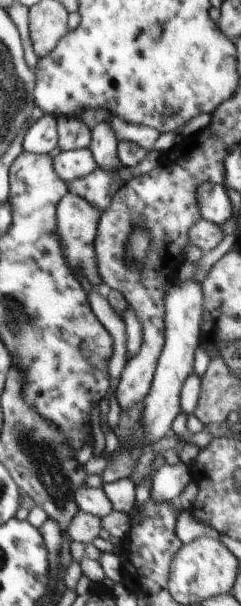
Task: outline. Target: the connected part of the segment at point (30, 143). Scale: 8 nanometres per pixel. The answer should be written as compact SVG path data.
M43 116L27 129L22 146L27 152L49 154L58 142L56 117Z

